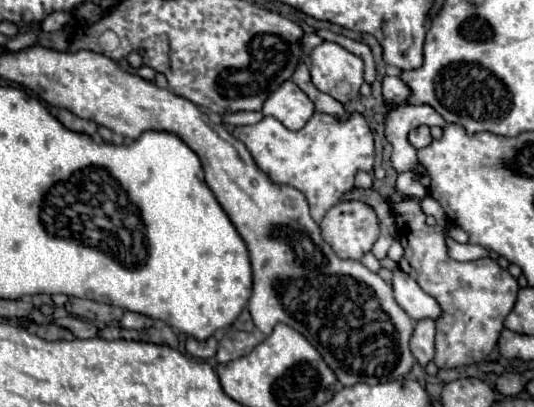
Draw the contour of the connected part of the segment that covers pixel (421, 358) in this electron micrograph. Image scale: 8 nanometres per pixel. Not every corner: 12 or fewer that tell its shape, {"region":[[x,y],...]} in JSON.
{"region":[[419,319],[411,353],[425,367],[435,355],[435,321]]}

